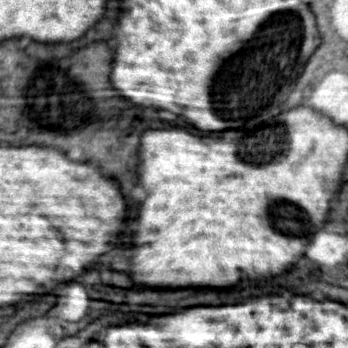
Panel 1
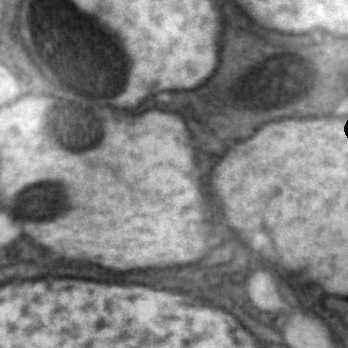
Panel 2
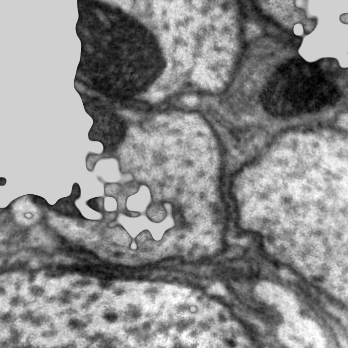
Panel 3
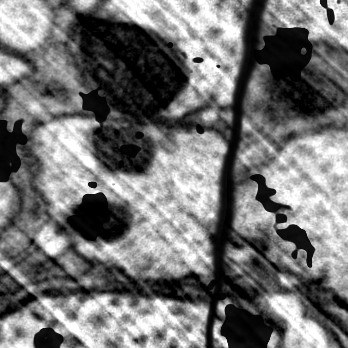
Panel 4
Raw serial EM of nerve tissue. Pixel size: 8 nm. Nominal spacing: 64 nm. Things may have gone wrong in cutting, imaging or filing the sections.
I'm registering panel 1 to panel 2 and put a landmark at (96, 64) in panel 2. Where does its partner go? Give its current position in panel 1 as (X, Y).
(238, 86)

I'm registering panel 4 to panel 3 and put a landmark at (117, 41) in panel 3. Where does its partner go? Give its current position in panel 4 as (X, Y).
(135, 57)

